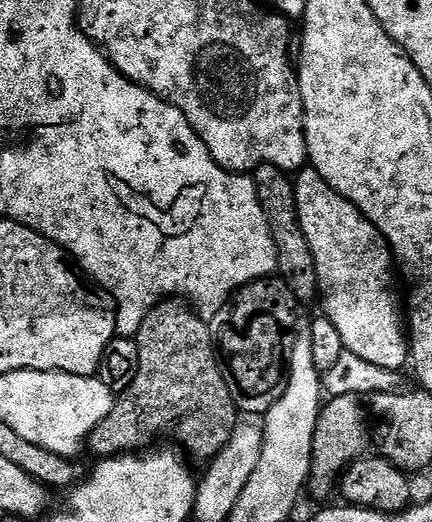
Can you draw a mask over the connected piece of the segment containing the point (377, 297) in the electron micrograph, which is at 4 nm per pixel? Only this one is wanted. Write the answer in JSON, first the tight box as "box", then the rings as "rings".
{"box":[295,165,410,372],"rings":[[[308,165],[295,176],[296,208],[300,227],[306,233],[306,241],[314,253],[316,272],[320,282],[319,294],[324,295],[323,314],[338,329],[347,350],[358,353],[364,361],[370,361],[382,369],[399,372],[410,363],[410,335],[406,330],[406,315],[402,310],[402,295],[396,292],[398,275],[394,270],[394,256],[387,239],[348,198],[334,190],[316,168]]]}

